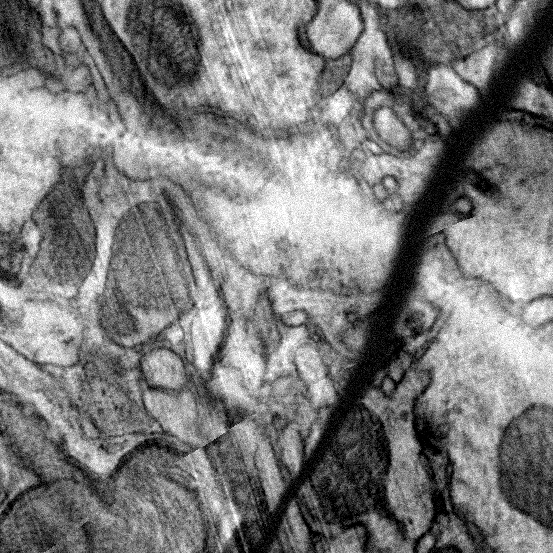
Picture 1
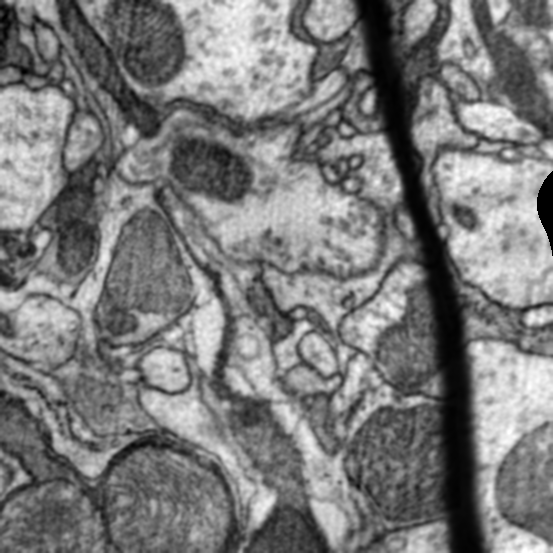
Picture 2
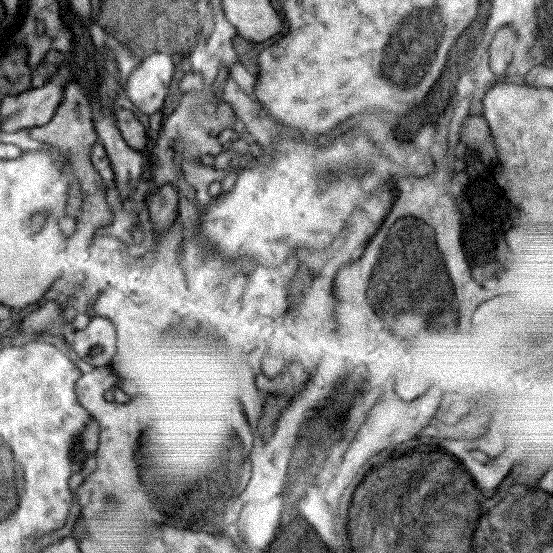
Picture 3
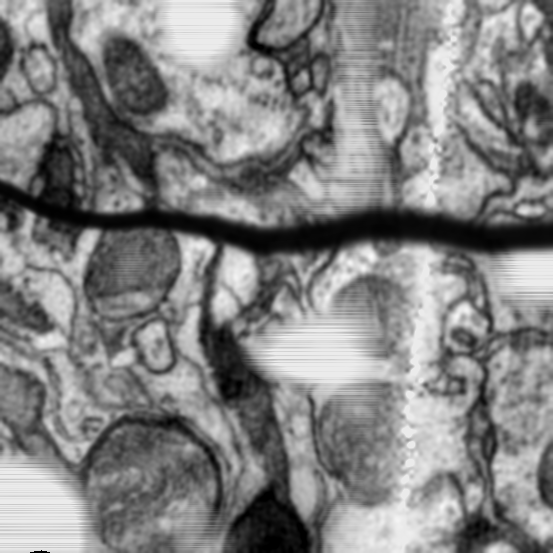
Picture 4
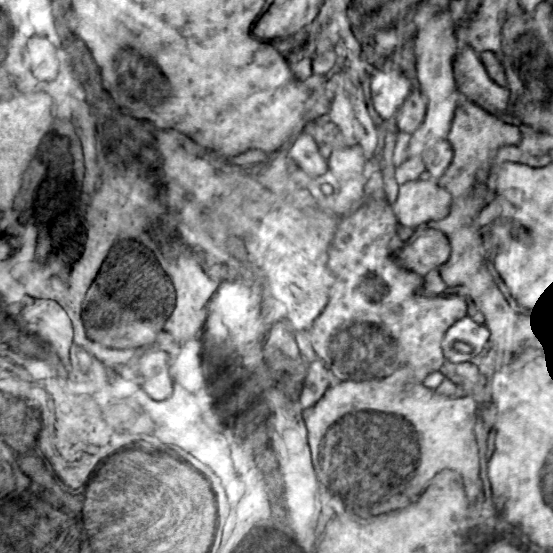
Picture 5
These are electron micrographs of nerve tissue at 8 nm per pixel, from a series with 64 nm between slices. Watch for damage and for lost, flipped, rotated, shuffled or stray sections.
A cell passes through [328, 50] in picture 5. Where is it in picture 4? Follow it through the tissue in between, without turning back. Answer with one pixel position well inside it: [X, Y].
[319, 70]

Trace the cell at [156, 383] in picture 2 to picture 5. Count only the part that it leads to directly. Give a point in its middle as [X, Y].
[154, 368]

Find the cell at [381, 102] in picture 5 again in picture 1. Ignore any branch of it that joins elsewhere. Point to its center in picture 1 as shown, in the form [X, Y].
[458, 102]

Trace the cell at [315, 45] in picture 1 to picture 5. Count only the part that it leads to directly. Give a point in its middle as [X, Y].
[298, 3]

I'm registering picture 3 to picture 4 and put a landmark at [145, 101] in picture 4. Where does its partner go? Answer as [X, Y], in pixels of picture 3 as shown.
[396, 84]

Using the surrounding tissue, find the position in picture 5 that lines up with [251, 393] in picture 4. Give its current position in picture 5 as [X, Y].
[248, 423]

